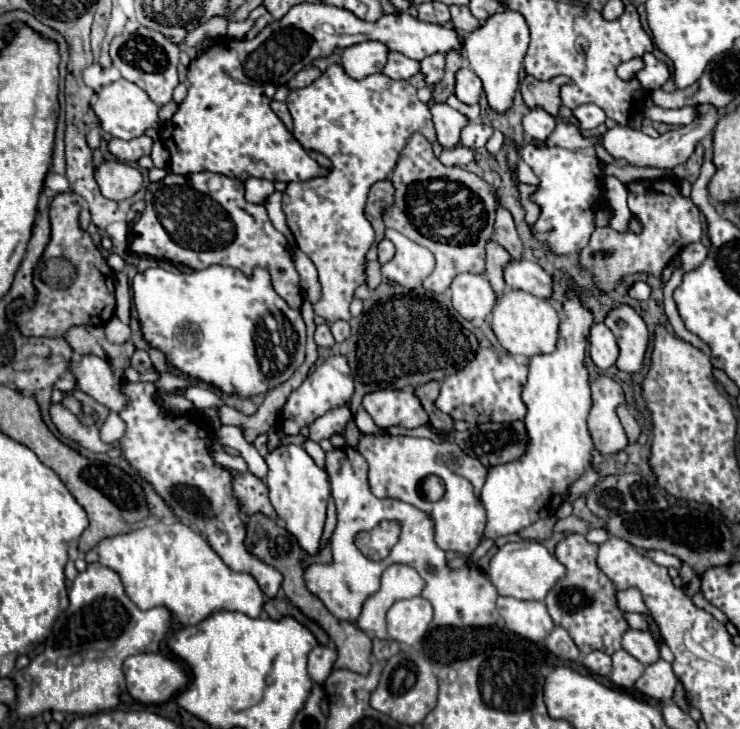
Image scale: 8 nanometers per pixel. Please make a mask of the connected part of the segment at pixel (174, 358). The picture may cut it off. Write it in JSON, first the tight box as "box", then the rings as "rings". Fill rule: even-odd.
{"box":[133,263,305,396],"rings":[[[139,263],[137,265],[138,273],[133,278],[133,302],[135,302],[135,308],[137,308],[137,314],[139,314],[139,322],[141,322],[141,330],[143,330],[143,336],[145,340],[153,346],[153,348],[159,348],[161,352],[167,354],[167,360],[187,372],[191,378],[199,378],[201,382],[221,390],[223,394],[239,394],[239,396],[253,396],[253,394],[261,394],[261,392],[269,392],[271,388],[275,386],[281,386],[283,382],[287,382],[293,372],[297,370],[297,366],[303,362],[305,358],[305,322],[301,318],[301,312],[299,310],[293,310],[275,290],[273,290],[273,284],[271,284],[271,274],[267,268],[255,268],[251,276],[247,276],[245,272],[237,270],[237,268],[231,268],[231,266],[209,266],[204,270],[193,270],[189,274],[181,272],[177,269],[177,272],[171,272],[171,270],[165,270],[164,268],[154,268],[158,266],[151,266],[147,270],[139,270]]]}

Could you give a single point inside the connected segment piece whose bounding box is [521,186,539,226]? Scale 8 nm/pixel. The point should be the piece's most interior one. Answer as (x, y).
(531, 210)

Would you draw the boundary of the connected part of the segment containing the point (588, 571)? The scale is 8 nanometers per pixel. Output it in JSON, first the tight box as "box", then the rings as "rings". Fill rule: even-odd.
{"box":[545,534,627,656],"rings":[[[571,534],[555,548],[555,556],[567,568],[567,576],[551,588],[545,598],[547,610],[555,624],[563,626],[581,654],[591,650],[603,650],[609,656],[621,648],[621,634],[627,630],[627,622],[623,620],[623,612],[615,604],[615,588],[603,572],[599,572],[595,564],[597,544],[589,544],[583,534]]]}

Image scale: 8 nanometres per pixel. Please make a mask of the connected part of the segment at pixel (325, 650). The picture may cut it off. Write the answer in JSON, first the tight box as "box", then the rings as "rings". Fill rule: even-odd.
{"box":[309,644,337,684],"rings":[[[317,644],[311,652],[309,652],[309,676],[323,684],[325,678],[331,674],[333,664],[337,660],[337,650],[331,646],[321,646]]]}

